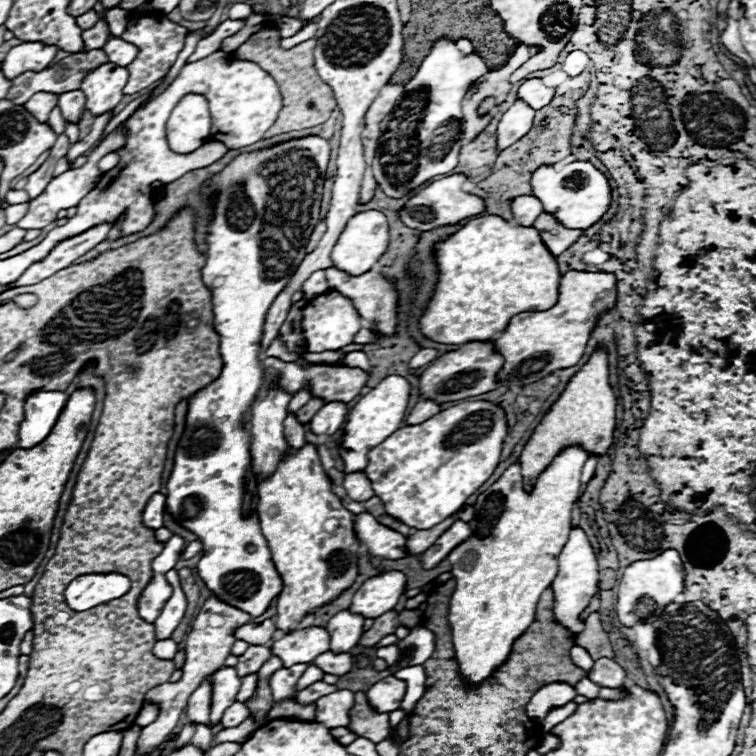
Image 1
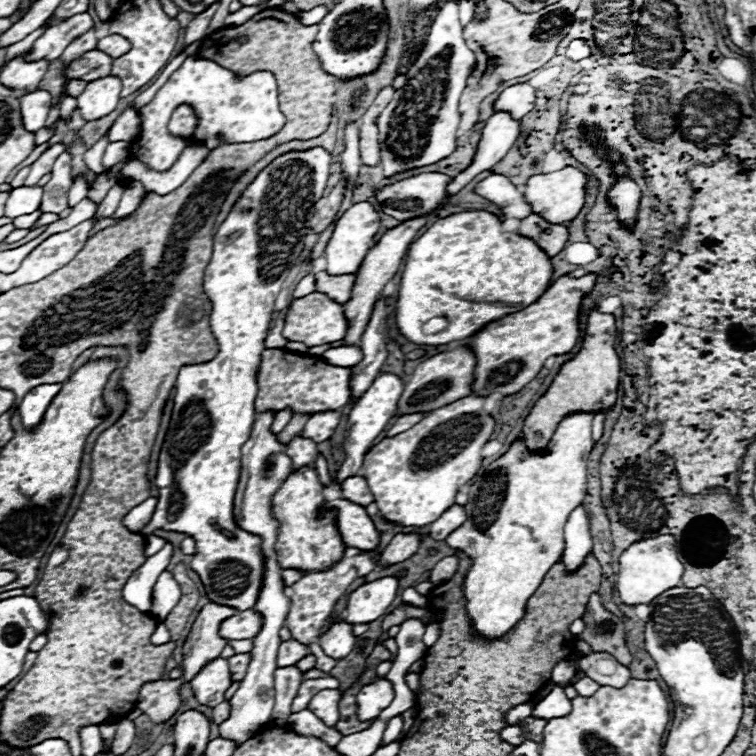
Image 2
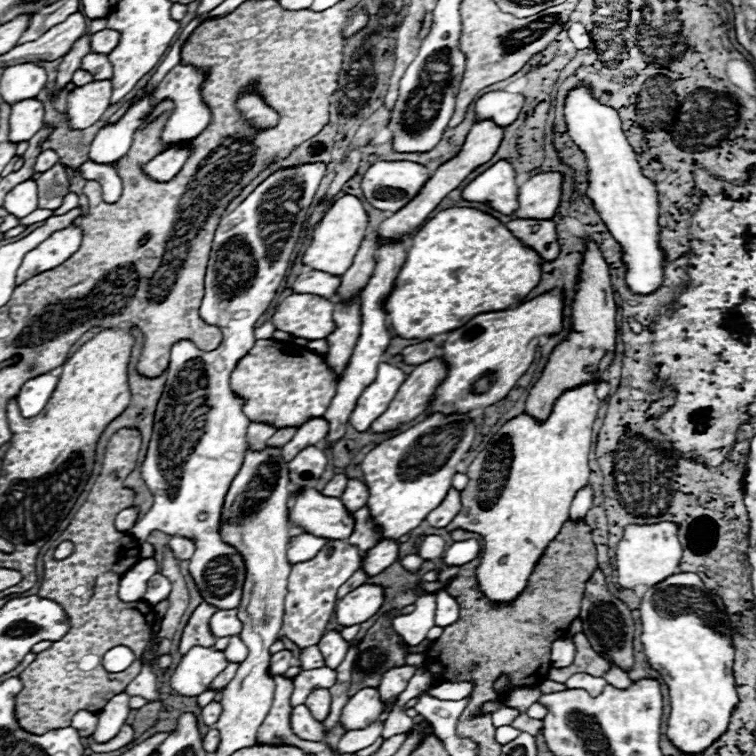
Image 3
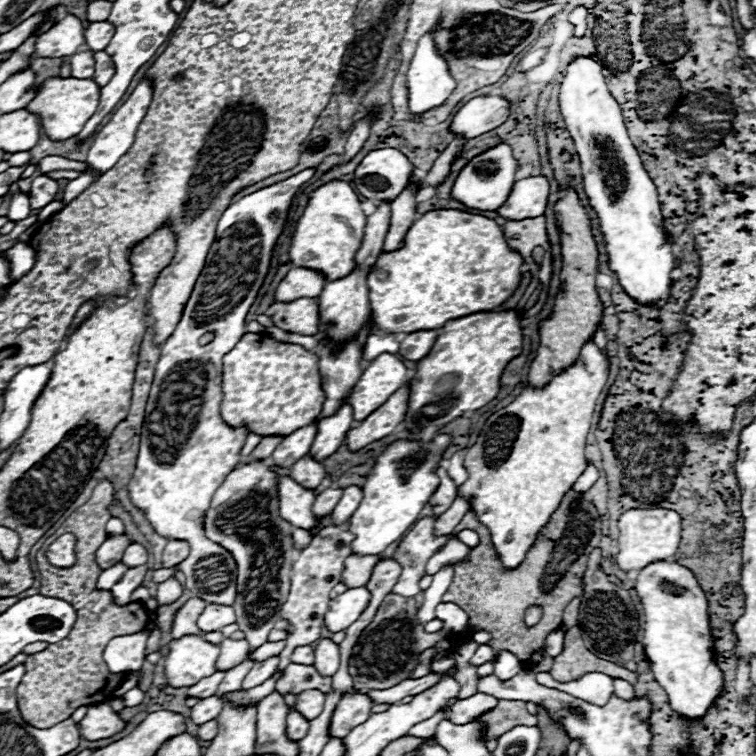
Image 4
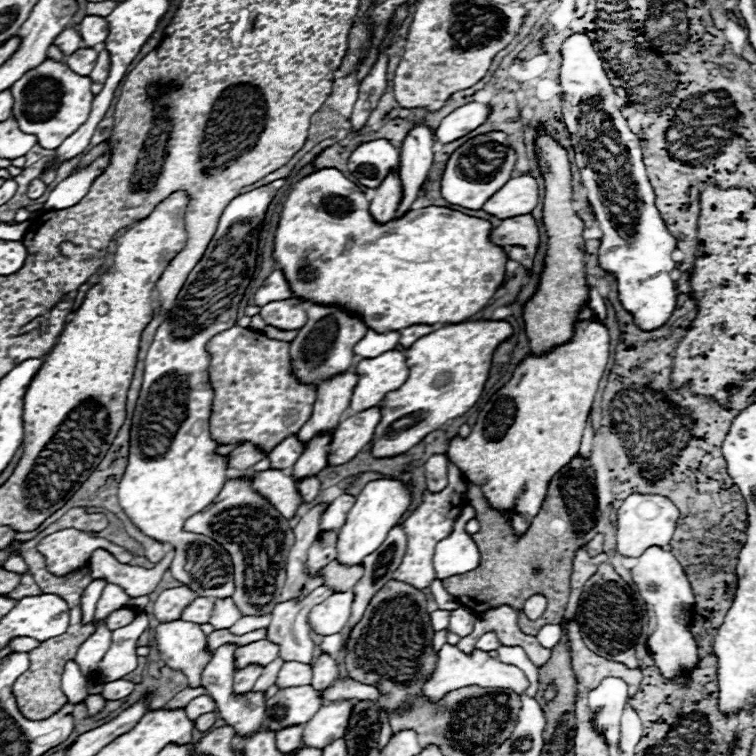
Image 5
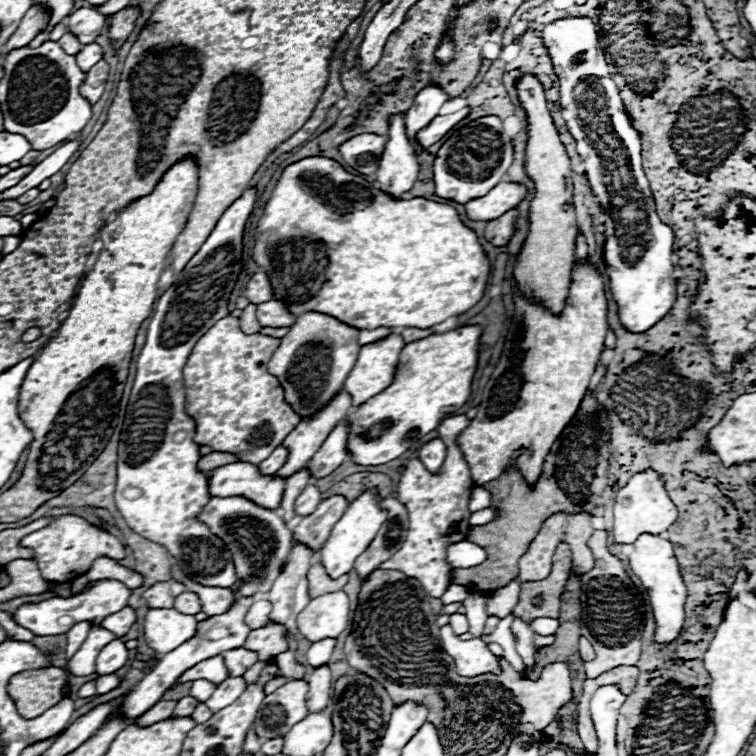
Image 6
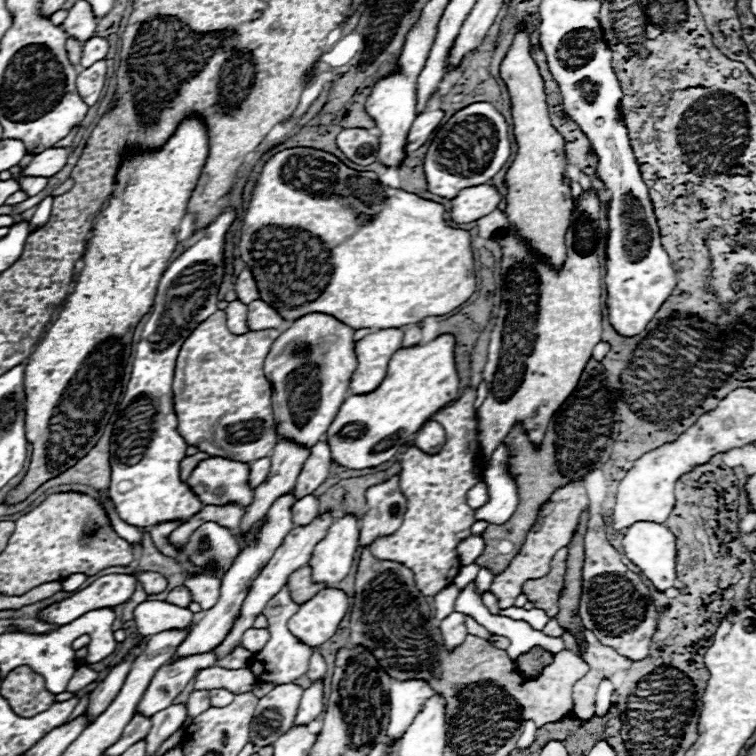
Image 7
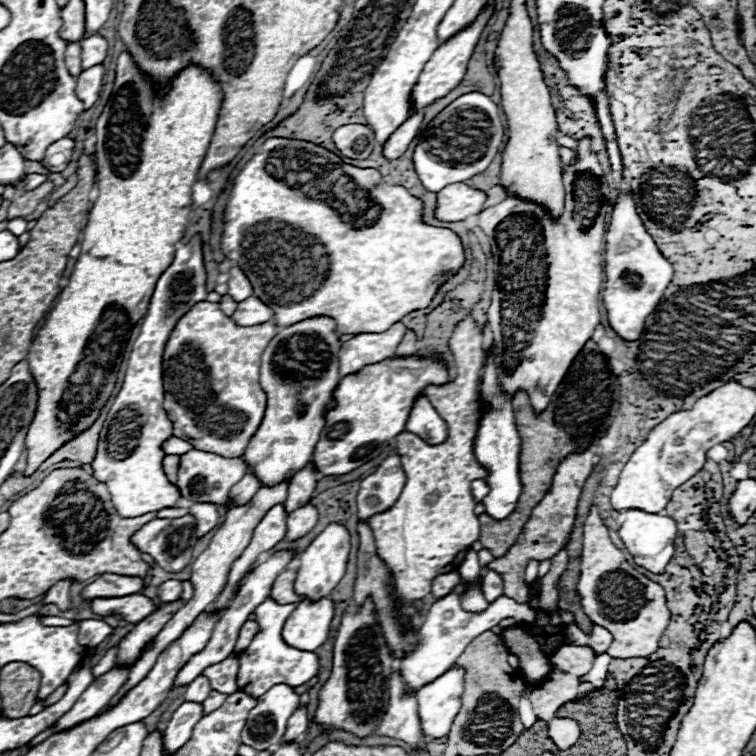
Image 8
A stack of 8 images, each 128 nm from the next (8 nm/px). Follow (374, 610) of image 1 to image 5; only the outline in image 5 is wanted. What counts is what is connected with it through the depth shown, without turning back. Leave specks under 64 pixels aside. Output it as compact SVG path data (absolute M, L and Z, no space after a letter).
M336 592L322 604L314 606L308 616L312 630L322 636L340 632L350 618L352 602L354 602L354 592Z

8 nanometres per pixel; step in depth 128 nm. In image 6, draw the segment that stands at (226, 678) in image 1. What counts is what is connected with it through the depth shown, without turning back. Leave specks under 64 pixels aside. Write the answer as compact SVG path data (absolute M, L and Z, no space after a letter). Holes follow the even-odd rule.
M148 610L144 618L144 640L158 654L168 654L196 634L196 618L170 610ZM198 679L192 682L189 695L200 702L205 702L212 695L216 687L216 684L212 684L212 682Z

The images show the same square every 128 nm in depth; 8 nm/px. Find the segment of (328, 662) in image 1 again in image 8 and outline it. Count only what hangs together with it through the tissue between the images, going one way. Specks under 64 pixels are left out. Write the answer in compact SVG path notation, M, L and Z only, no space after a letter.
M248 620L242 630L240 630L240 636L238 636L238 642L236 642L236 652L242 652L246 650L246 646L250 646L250 642L254 640L254 634L258 632L258 624L254 620Z

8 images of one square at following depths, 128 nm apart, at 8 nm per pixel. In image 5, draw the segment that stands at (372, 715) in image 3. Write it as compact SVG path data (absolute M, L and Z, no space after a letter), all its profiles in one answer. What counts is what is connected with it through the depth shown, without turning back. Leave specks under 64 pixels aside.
M350 702L328 704L318 710L318 714L304 724L304 744L310 748L324 748L330 742L342 738L348 730L348 720L354 712Z

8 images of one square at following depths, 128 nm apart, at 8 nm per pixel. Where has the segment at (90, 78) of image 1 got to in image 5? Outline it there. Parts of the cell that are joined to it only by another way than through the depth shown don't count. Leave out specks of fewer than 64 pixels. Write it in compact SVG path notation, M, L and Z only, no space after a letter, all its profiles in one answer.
M46 58L36 70L30 70L18 82L10 86L14 94L12 116L18 120L20 130L36 134L42 148L58 148L64 138L74 134L86 120L92 108L94 94L90 90L90 76L72 72L66 62L54 62Z

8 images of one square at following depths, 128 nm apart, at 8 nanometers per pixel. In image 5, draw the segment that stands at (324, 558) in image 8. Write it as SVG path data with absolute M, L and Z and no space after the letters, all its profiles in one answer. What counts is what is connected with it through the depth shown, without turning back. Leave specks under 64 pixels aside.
M378 478L368 482L362 492L356 496L356 504L346 516L346 524L338 536L338 560L342 564L360 564L368 554L372 554L384 540L390 528L402 522L404 514L412 506L412 488L410 482L394 478Z

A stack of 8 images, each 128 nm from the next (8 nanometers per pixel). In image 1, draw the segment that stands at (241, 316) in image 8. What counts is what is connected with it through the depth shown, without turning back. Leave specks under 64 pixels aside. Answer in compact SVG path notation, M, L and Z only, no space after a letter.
M326 292L322 296L312 298L304 308L304 320L302 320L302 334L306 338L306 350L308 352L324 352L324 350L340 350L354 342L354 336L362 328L362 318L356 312L350 298L338 294L338 292Z

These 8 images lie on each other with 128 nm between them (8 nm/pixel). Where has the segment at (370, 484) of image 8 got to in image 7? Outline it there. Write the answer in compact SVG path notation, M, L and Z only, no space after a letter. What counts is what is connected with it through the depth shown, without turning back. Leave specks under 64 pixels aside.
M398 476L368 488L368 514L362 518L360 546L370 546L376 538L390 536L402 526L402 518L406 512L406 498L398 488Z

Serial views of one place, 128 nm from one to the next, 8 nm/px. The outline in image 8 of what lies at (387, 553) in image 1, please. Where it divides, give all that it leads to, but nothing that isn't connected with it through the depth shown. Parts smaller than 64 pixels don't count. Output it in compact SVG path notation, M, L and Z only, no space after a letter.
M190 450L190 452L182 454L182 464L178 470L176 486L180 488L184 500L188 500L188 502L210 502L210 504L218 504L218 506L228 506L230 488L242 480L246 470L248 470L248 466L240 458L222 458L212 452Z

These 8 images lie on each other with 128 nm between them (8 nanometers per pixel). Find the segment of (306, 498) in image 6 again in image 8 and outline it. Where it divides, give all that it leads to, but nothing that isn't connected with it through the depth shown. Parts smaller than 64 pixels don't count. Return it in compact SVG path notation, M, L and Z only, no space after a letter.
M310 502L290 512L286 520L286 540L298 540L306 536L314 528L316 520L318 520L318 510Z

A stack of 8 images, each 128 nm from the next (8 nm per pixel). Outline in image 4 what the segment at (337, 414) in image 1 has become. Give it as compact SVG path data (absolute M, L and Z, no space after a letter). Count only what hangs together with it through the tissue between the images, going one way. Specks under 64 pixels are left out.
M310 424L310 426L304 426L304 428L298 428L294 430L292 434L284 436L282 444L274 450L272 454L272 462L276 466L292 466L298 458L306 456L314 438L316 438L316 432L318 432L318 426L316 424Z

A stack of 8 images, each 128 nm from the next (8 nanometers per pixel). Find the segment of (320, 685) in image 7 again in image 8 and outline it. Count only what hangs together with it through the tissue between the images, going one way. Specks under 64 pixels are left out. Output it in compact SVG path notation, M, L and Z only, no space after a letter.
M300 706L292 716L290 716L290 722L288 722L288 728L286 728L286 734L284 734L284 742L290 742L290 740L298 740L308 728L308 708L306 706Z

